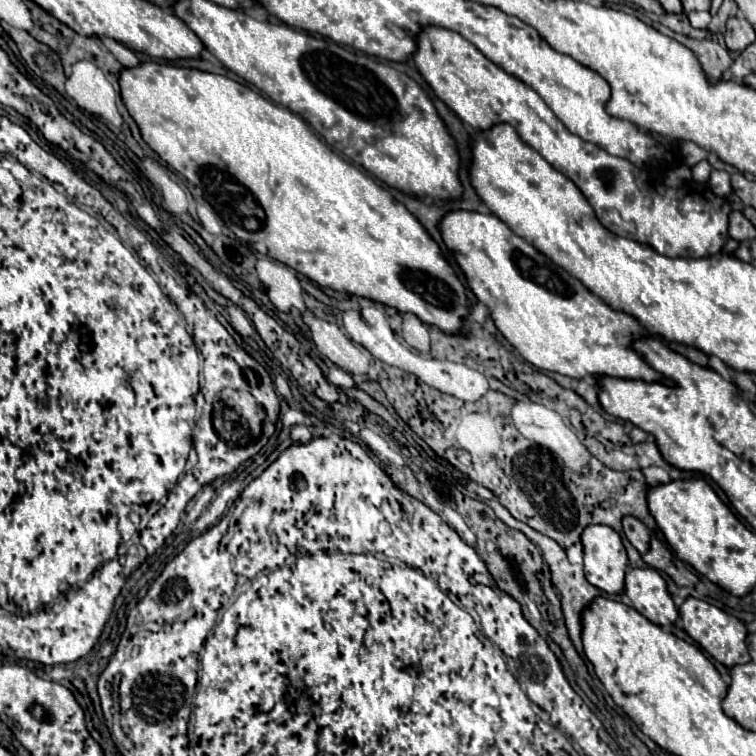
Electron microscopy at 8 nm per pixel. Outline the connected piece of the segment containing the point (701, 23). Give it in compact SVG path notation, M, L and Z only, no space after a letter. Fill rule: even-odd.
M692 11L692 13L688 13L688 19L690 19L692 27L706 29L708 23L710 23L710 19L712 19L712 15L708 11Z

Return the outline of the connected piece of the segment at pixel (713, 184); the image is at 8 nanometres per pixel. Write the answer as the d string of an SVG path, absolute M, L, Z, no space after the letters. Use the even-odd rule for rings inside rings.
M714 171L710 175L710 181L708 181L710 189L720 195L720 197L728 197L732 193L732 185L730 185L730 175L726 171Z

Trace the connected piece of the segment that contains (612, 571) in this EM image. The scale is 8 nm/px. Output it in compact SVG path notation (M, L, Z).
M590 525L582 533L582 545L588 583L608 595L620 595L628 567L628 555L620 535L608 525Z

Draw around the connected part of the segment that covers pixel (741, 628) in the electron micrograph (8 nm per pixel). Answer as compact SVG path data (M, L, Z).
M688 597L682 605L680 605L680 619L684 621L684 629L686 633L708 653L712 655L716 661L720 661L726 667L734 667L740 663L748 663L750 661L750 653L748 653L748 645L746 645L746 637L748 637L748 629L746 625L736 619L734 615L724 613L722 609L702 601L702 599L694 599Z

